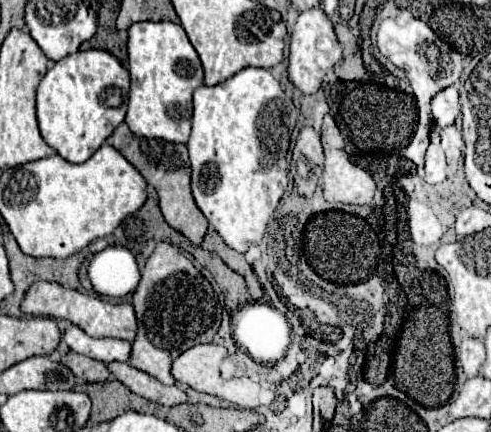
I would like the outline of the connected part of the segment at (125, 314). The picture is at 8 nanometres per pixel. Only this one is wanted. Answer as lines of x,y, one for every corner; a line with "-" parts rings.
36,281
26,291
26,297
22,301
22,311
34,317
42,315
42,317
54,317
54,319
68,319
70,323
78,325
90,337
116,337
116,339
126,339
126,341
134,341
136,337
136,315
130,303
112,305
98,297
84,295
76,289
62,287
60,283

